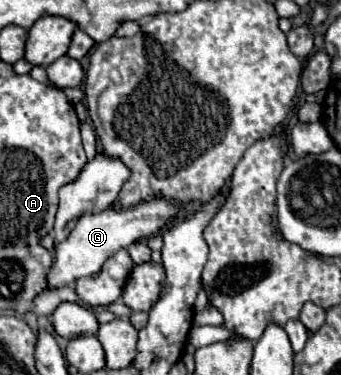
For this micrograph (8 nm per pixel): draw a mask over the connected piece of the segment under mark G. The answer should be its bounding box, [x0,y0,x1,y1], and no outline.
[46,199,178,289]

